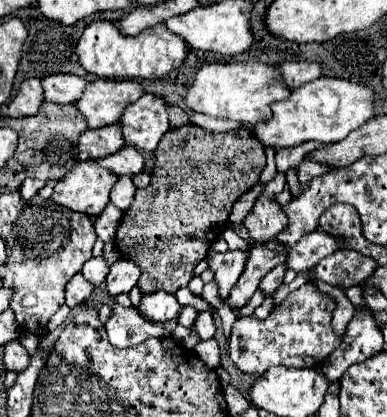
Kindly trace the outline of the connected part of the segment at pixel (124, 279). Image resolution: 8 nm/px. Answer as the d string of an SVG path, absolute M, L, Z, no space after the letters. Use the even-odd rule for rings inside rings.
M118 259L112 263L110 273L106 277L106 291L110 297L116 297L120 293L128 293L140 277L140 267L136 267L128 259Z

